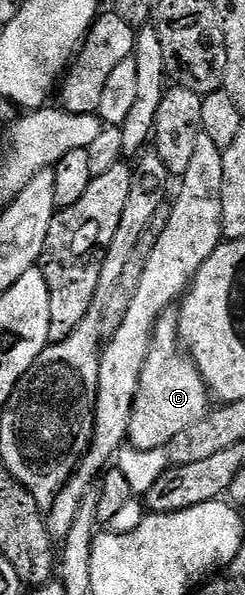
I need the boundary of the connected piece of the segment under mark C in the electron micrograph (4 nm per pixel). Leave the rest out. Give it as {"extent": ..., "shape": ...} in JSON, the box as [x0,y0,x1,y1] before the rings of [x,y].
{"extent":[127,311,209,450],"shape":[[[164,311],[155,323],[151,337],[151,349],[145,358],[137,394],[131,411],[131,421],[127,427],[130,447],[141,450],[166,448],[185,426],[193,426],[209,411],[209,389],[199,373],[194,360],[181,347],[179,338],[179,317],[174,311]]]}

